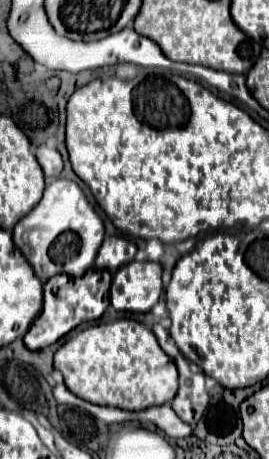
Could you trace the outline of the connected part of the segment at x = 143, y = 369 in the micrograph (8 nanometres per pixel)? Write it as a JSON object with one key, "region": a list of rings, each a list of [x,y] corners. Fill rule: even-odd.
{"region":[[[130,318],[100,322],[70,336],[54,354],[54,366],[62,372],[66,386],[76,396],[92,404],[118,406],[122,410],[144,410],[150,406],[166,404],[176,396],[176,390],[178,390],[178,370],[174,360],[166,352],[162,352],[152,330],[148,330],[146,326]]]}

